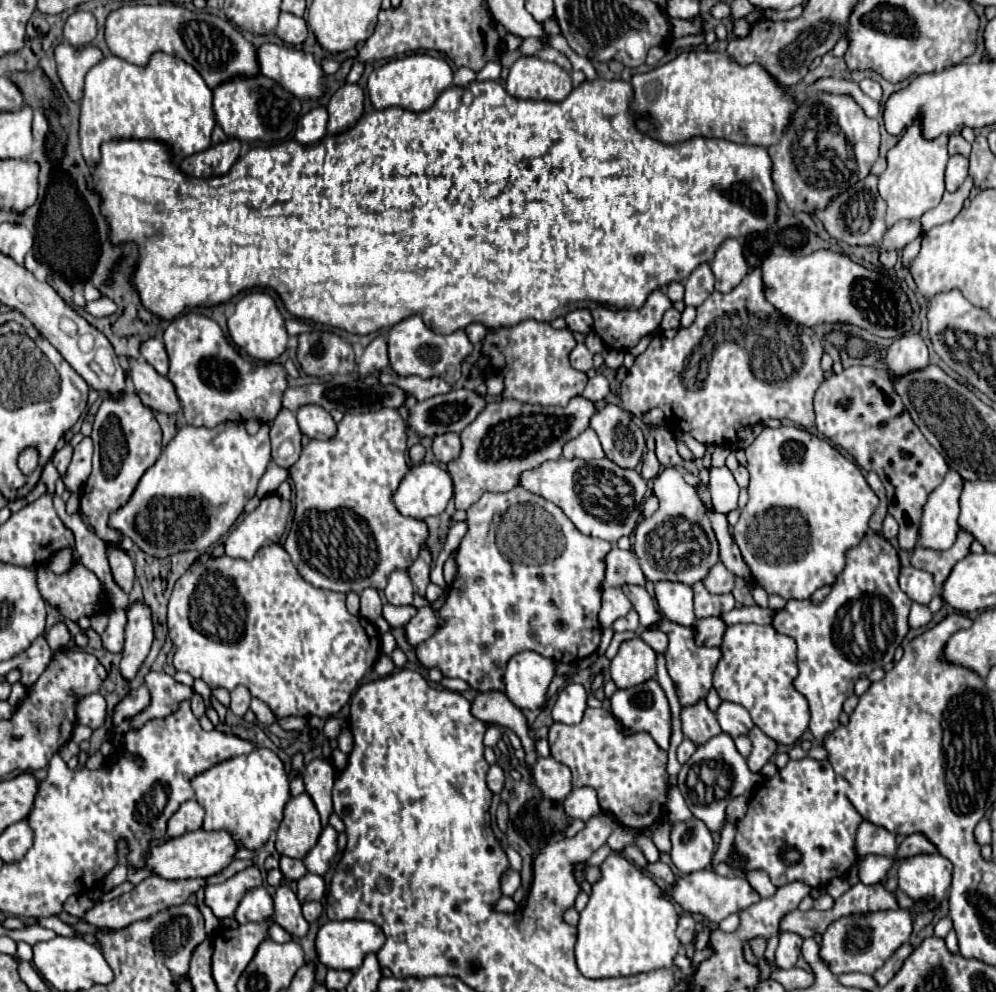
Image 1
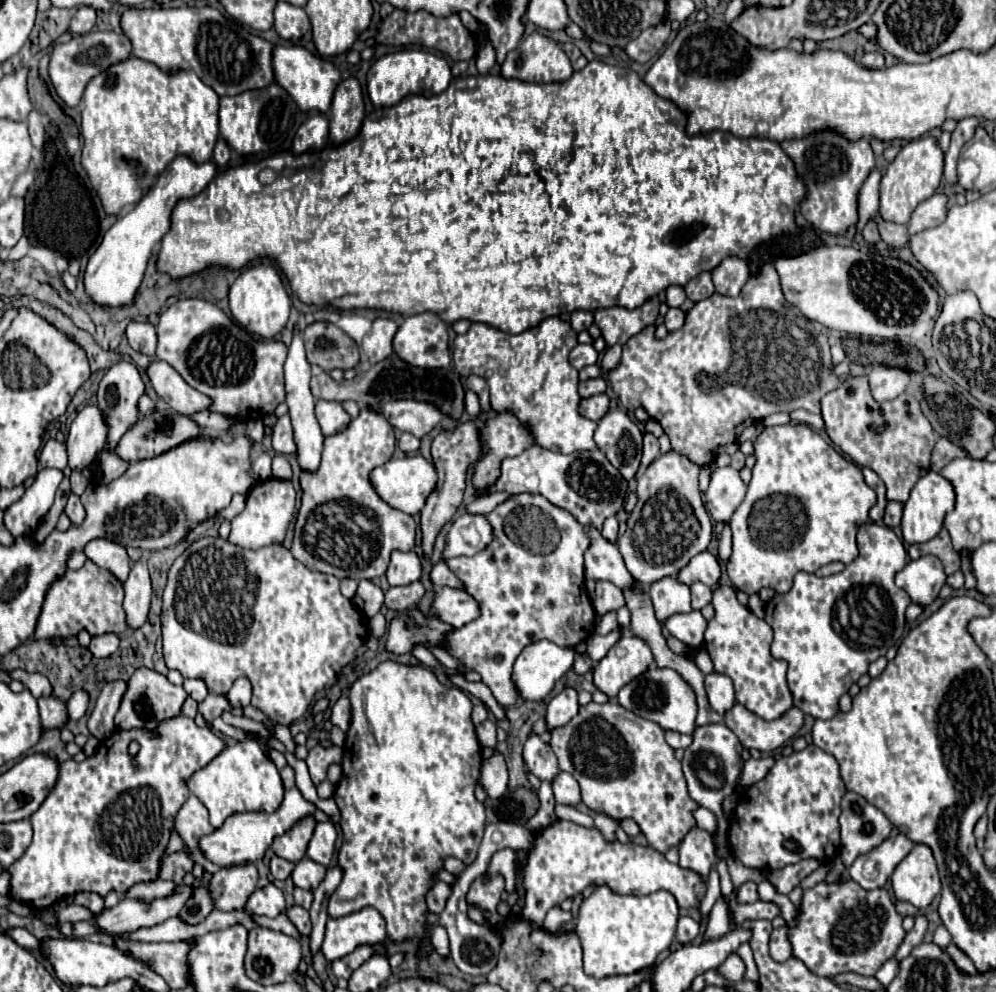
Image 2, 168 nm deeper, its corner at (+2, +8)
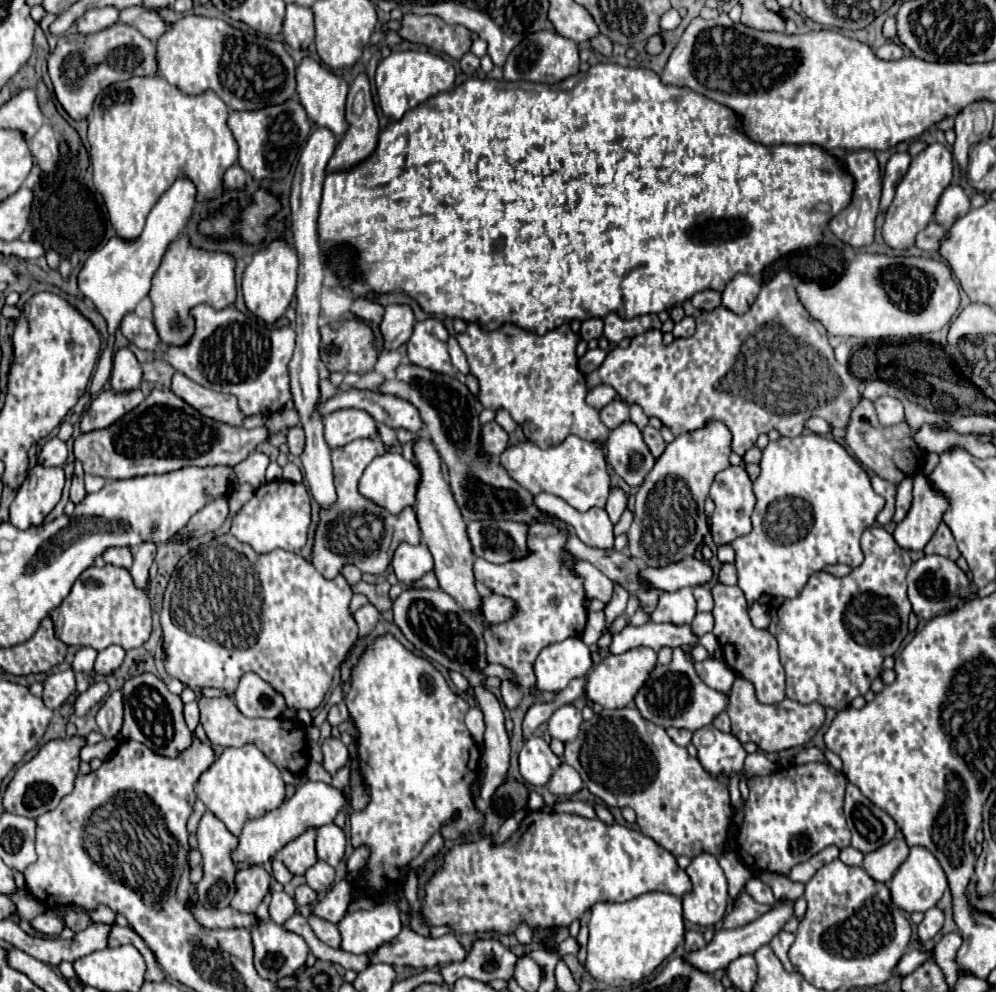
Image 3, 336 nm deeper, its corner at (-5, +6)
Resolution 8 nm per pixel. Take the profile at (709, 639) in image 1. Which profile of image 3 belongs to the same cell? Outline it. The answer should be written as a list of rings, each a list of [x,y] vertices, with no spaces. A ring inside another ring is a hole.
[[[648,621],[640,627],[634,627],[628,623],[620,633],[612,635],[606,655],[620,655],[620,653],[626,653],[636,647],[650,647],[654,651],[658,651],[662,647],[676,649],[676,647],[682,647],[686,643],[696,643],[696,641],[698,641],[698,637],[692,635],[690,625],[676,627],[670,623],[658,625],[658,623]]]

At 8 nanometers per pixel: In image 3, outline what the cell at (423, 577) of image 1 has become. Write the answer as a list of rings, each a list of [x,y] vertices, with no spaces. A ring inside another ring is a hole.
[[[496,421],[482,425],[482,449],[484,449],[484,453],[498,457],[506,447],[508,447],[508,433]]]

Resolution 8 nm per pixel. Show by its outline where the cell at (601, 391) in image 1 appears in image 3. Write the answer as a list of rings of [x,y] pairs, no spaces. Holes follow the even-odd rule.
[[[598,385],[598,387],[590,389],[590,391],[588,391],[588,397],[586,397],[588,405],[592,405],[592,407],[596,407],[596,409],[606,407],[606,405],[612,403],[614,399],[616,399],[616,391],[614,391],[612,387],[608,387],[608,385]]]

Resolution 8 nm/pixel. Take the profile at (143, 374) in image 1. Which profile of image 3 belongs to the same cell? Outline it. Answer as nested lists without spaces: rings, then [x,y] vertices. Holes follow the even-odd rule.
[[[174,373],[172,391],[178,397],[182,397],[186,403],[190,403],[196,411],[200,411],[204,417],[210,417],[210,419],[216,419],[234,427],[240,427],[242,421],[246,419],[234,395],[206,389],[182,373]]]

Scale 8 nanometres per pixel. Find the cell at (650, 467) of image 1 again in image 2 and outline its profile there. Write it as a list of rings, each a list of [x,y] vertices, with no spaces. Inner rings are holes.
[[[645,433],[645,443],[643,443],[643,459],[641,459],[641,467],[645,469],[653,459],[659,457],[659,441],[655,435]]]

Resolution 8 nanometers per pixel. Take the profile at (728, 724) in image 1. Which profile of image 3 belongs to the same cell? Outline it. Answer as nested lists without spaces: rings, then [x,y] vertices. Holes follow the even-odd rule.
[[[704,659],[700,663],[694,663],[694,669],[696,669],[698,677],[708,687],[712,687],[716,691],[722,691],[722,693],[730,693],[732,683],[734,683],[734,671],[724,661]]]

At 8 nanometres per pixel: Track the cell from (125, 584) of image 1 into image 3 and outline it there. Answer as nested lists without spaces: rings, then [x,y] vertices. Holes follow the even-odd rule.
[[[110,547],[108,551],[104,551],[102,557],[110,565],[118,565],[118,567],[126,567],[126,569],[132,567],[132,553],[128,547]]]

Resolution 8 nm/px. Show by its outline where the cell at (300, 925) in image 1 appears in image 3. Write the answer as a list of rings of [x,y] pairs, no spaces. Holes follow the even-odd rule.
[[[308,915],[308,921],[310,921],[310,925],[312,925],[312,929],[314,929],[314,933],[318,935],[320,941],[324,941],[326,945],[336,947],[336,949],[340,947],[340,931],[338,931],[336,925],[332,925],[328,921],[322,921],[314,915]]]

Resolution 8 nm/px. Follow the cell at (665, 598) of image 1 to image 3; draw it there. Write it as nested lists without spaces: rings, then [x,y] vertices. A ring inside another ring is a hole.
[[[684,587],[674,593],[662,593],[650,621],[654,623],[690,623],[696,615],[696,599],[692,595],[692,587]]]

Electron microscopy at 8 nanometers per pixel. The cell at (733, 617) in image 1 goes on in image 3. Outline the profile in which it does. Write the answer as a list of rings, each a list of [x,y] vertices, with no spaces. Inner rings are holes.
[[[698,613],[690,625],[692,625],[692,633],[702,637],[704,633],[712,631],[712,627],[714,627],[714,619],[712,619],[712,613]]]

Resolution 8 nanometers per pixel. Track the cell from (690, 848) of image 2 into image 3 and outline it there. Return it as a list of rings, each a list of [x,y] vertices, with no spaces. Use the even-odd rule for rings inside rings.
[[[702,853],[692,859],[686,869],[692,891],[682,895],[684,919],[696,925],[716,925],[726,915],[728,887],[726,877],[718,865],[718,859],[710,853]]]

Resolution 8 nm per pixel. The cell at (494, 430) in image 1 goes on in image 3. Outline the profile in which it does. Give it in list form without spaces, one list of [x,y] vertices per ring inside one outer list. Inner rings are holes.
[[[614,399],[610,405],[602,407],[600,409],[600,417],[602,417],[602,423],[608,427],[608,429],[614,429],[618,427],[620,423],[628,421],[630,415],[628,415],[628,405],[622,401],[622,399]]]

